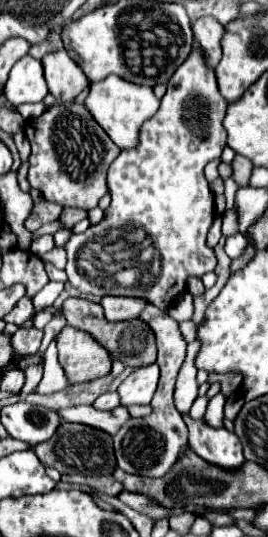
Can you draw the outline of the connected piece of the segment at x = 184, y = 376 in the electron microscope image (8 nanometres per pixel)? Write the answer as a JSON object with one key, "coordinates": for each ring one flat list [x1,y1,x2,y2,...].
{"coordinates":[[191,342,187,346,187,358,179,370,179,378,177,378,177,386,175,386,175,408,181,412,181,414,187,414,191,404,195,402,197,398,197,368,195,368,195,354,199,350,199,342]]}

